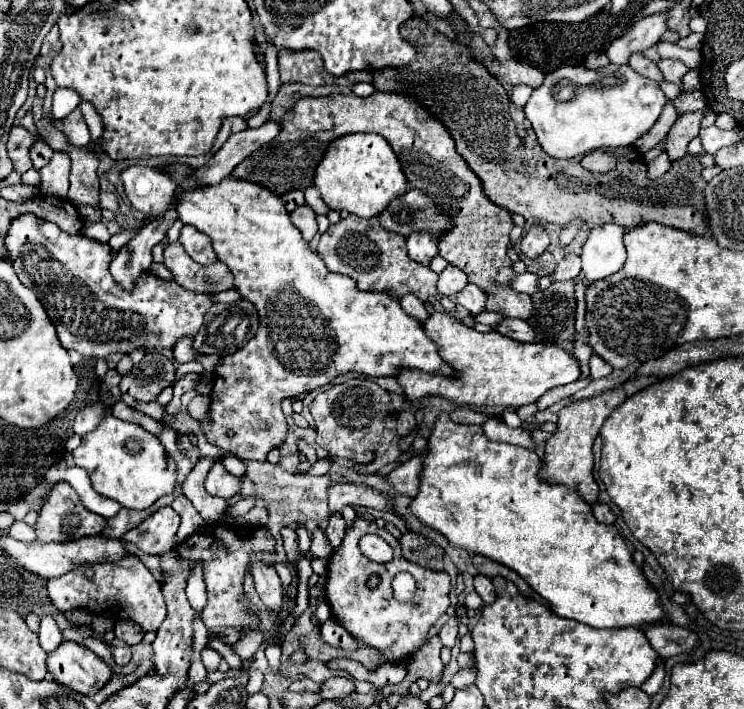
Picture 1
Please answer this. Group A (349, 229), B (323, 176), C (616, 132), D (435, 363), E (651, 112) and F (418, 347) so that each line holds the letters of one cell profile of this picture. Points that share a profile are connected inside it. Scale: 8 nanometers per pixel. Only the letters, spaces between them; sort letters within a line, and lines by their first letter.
A
B
C E
D F

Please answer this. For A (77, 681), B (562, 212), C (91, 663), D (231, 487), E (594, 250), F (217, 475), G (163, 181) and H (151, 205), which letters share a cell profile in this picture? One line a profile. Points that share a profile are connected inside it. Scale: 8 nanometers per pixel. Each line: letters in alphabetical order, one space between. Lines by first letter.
A C
B
D F
E
G H

